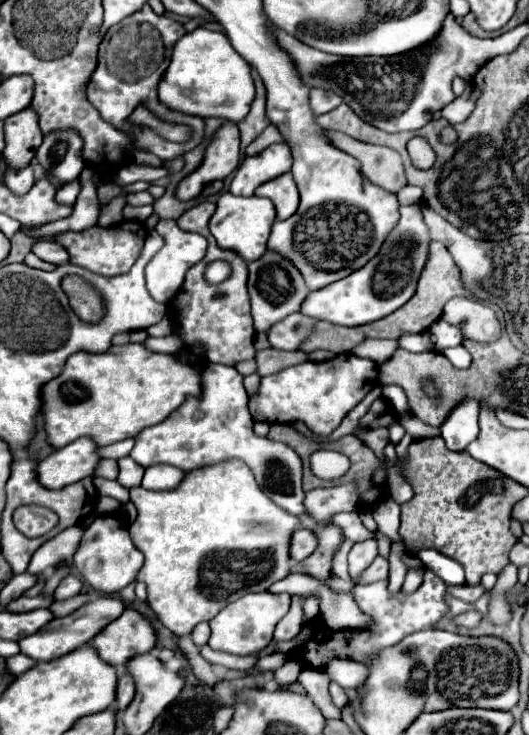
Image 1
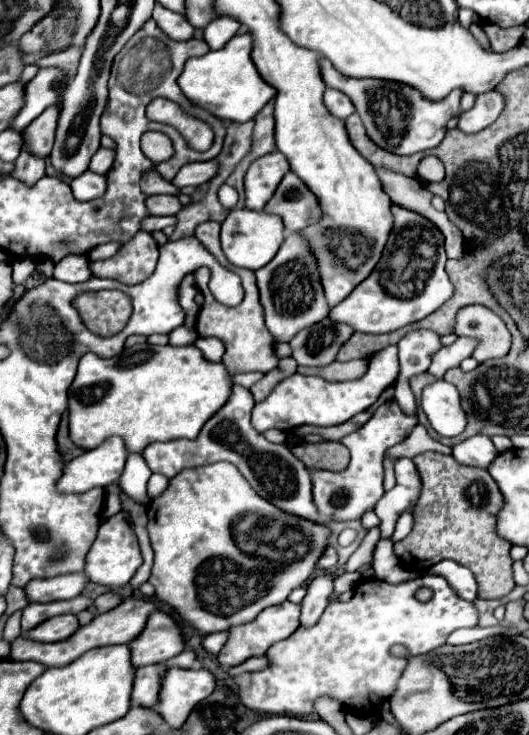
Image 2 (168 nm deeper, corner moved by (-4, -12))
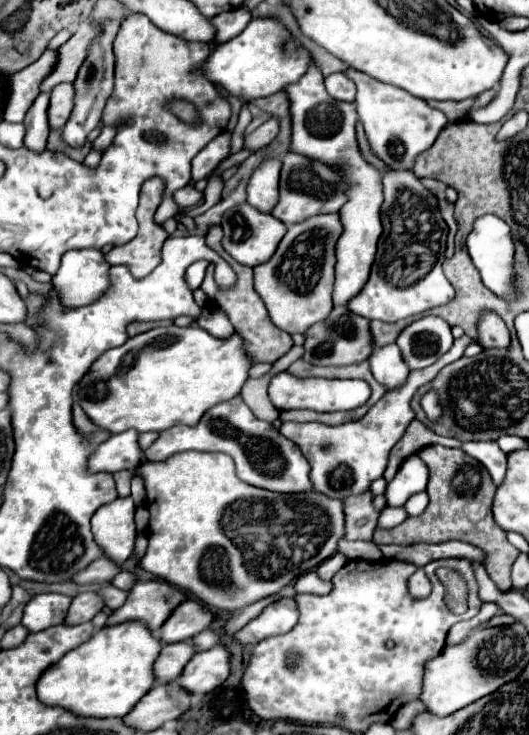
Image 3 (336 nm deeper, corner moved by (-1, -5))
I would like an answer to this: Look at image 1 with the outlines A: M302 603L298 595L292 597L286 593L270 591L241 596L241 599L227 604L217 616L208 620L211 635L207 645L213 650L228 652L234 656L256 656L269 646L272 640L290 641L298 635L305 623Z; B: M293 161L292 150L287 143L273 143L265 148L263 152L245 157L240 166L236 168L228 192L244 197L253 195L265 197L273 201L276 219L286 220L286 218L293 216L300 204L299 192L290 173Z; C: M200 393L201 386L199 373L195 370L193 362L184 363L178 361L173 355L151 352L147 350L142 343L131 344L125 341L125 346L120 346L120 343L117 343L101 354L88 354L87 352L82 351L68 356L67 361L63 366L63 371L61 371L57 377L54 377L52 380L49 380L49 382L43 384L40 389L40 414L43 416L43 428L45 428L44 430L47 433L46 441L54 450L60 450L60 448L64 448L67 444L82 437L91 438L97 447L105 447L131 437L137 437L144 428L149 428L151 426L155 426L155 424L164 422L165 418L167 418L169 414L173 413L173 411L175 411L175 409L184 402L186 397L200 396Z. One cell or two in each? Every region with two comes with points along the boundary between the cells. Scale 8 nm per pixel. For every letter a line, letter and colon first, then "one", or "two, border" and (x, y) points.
A: two, border (292, 597), (289, 609), (274, 627), (272, 639)
B: two, border (289, 173), (286, 172), (265, 181), (254, 191), (254, 194)
C: one

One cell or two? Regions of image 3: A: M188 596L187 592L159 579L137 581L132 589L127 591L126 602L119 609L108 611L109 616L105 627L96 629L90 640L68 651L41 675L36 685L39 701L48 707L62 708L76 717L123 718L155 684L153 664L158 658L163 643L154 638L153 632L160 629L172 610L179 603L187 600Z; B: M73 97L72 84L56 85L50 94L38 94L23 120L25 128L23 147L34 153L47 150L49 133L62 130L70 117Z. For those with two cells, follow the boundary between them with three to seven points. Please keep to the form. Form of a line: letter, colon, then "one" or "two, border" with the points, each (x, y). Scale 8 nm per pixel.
A: two, border (106, 626), (125, 621), (141, 621), (152, 632)
B: two, border (49, 94), (46, 120), (51, 130)

